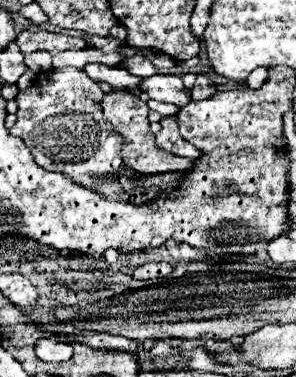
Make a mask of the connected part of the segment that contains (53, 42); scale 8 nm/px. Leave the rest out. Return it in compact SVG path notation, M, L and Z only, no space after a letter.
M24 30L16 38L16 44L24 54L34 52L34 50L48 50L50 54L56 54L60 50L82 50L82 48L86 48L82 38L72 38L72 36L64 36L64 34L48 32L48 30L42 30L42 32Z

